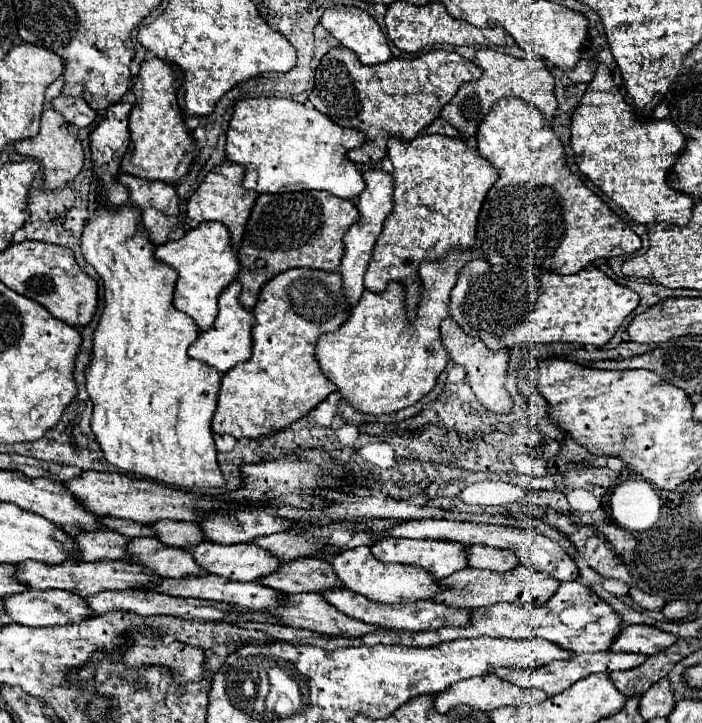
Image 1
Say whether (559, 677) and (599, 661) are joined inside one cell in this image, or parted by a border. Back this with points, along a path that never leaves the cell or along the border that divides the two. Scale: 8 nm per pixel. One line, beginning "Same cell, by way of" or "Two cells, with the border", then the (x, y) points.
Same cell, by way of (579, 670)

